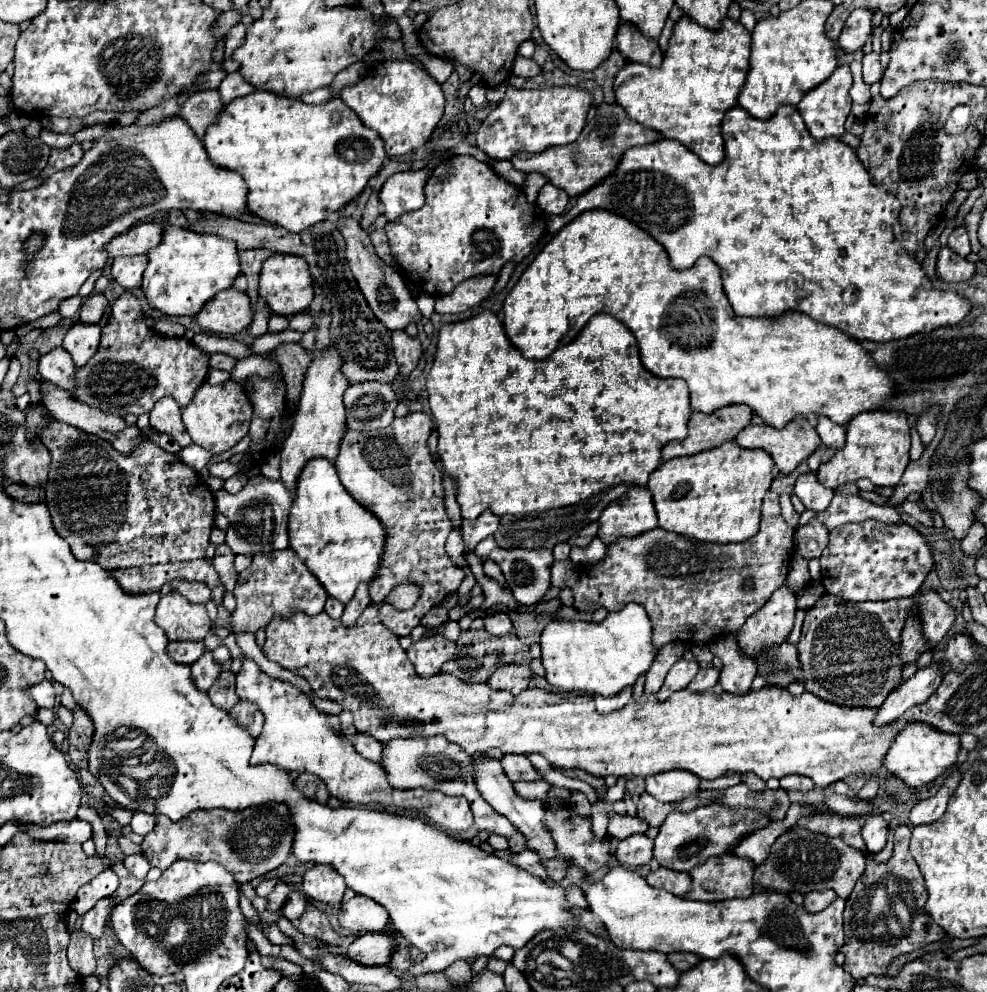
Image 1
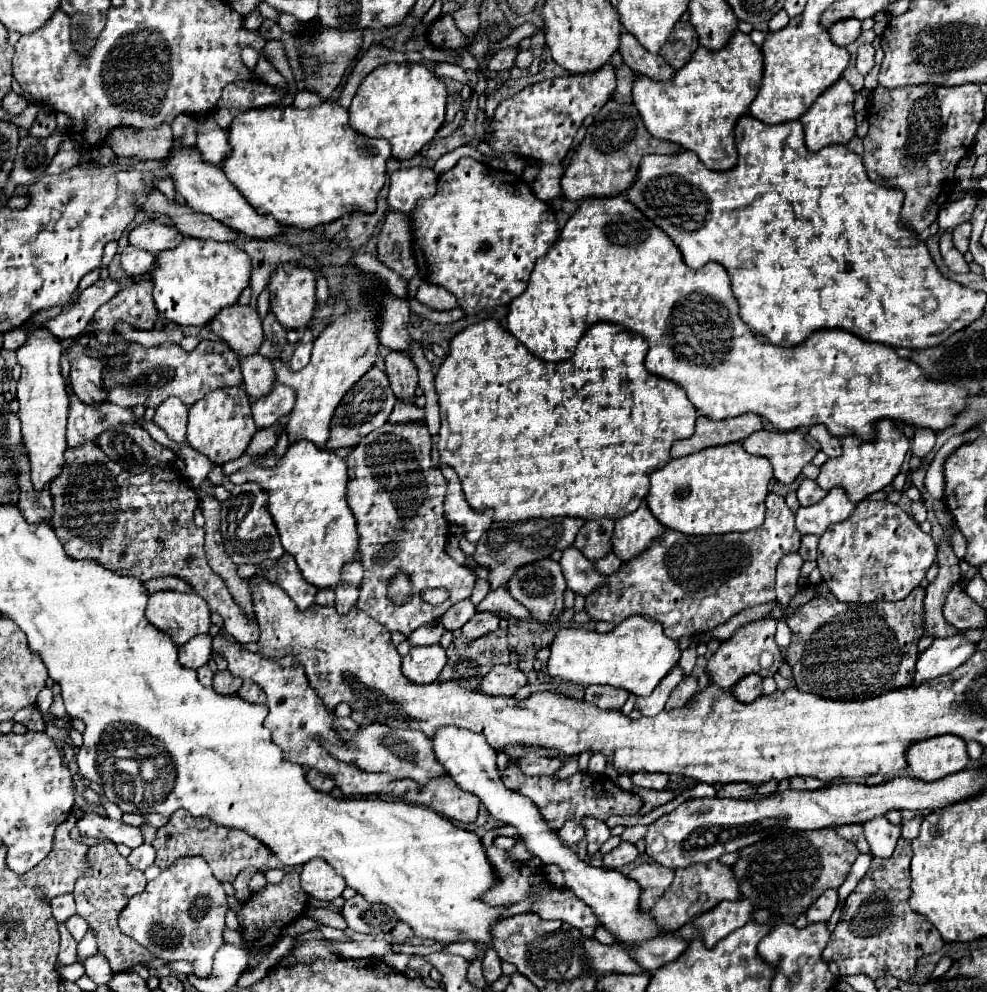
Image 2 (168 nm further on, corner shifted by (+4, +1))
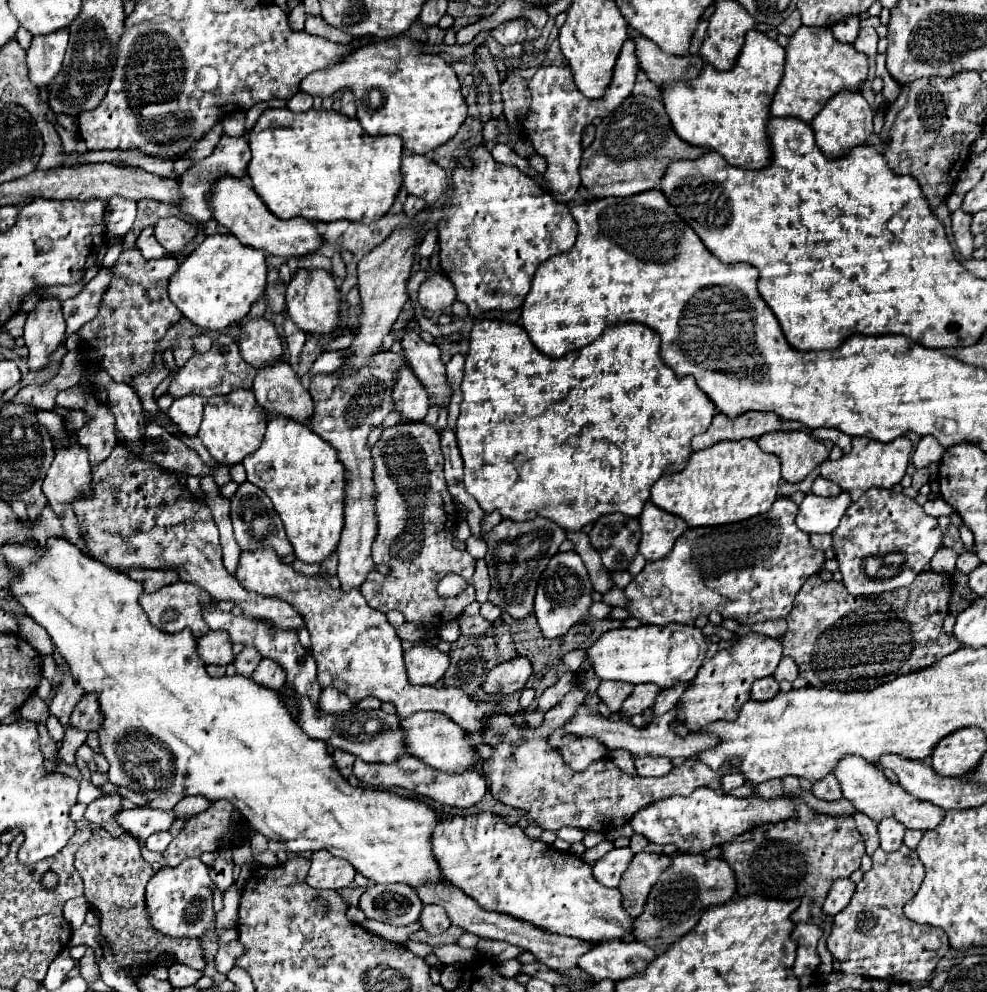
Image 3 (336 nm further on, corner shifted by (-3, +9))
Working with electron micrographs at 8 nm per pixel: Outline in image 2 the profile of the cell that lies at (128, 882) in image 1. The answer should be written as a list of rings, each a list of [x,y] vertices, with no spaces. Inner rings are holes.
[[[102,841],[102,843],[92,845],[88,851],[88,863],[90,863],[88,875],[80,875],[80,879],[76,879],[74,899],[76,899],[78,915],[84,917],[90,923],[90,929],[96,933],[98,951],[108,957],[110,969],[114,973],[126,971],[132,963],[152,961],[154,955],[148,955],[148,951],[144,951],[144,947],[140,947],[140,943],[136,943],[134,939],[128,939],[118,927],[120,911],[128,905],[128,901],[136,893],[144,891],[144,887],[146,887],[144,873],[136,871],[136,867],[132,867],[128,863],[128,859],[118,853],[118,849],[112,841]]]

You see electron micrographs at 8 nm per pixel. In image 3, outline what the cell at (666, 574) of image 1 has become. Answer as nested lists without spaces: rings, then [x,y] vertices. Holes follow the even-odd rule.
[[[779,497],[773,507],[757,517],[721,525],[721,527],[691,527],[673,545],[671,555],[647,561],[643,571],[633,577],[633,581],[623,589],[629,615],[641,623],[653,625],[693,625],[699,615],[709,615],[717,611],[725,619],[735,619],[739,623],[757,623],[769,619],[787,617],[791,611],[793,597],[803,587],[807,577],[819,571],[825,557],[809,543],[809,535],[795,525],[799,505],[789,497]]]

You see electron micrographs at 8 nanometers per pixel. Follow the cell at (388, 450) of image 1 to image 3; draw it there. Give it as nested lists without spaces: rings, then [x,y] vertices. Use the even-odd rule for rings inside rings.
[[[397,423],[397,425],[393,425],[393,427],[383,429],[379,441],[371,447],[371,459],[373,459],[373,483],[375,483],[375,499],[373,499],[373,501],[375,501],[375,515],[377,515],[377,537],[375,537],[375,541],[373,541],[373,561],[375,561],[375,565],[385,563],[385,565],[389,567],[389,573],[383,575],[383,573],[379,573],[377,569],[373,569],[373,571],[367,575],[365,583],[361,585],[363,597],[367,599],[367,603],[369,603],[371,607],[375,607],[375,609],[379,609],[379,611],[383,611],[383,613],[393,611],[393,609],[401,611],[409,623],[427,623],[427,625],[439,627],[439,625],[443,625],[443,623],[447,623],[447,621],[457,619],[459,613],[461,613],[469,603],[475,601],[475,589],[473,589],[473,585],[471,585],[471,579],[473,579],[473,573],[475,573],[475,559],[473,559],[467,551],[459,551],[459,549],[453,547],[453,531],[455,531],[457,521],[459,521],[459,511],[457,511],[457,505],[455,505],[455,501],[453,501],[453,497],[451,497],[451,493],[449,493],[449,489],[447,489],[447,481],[445,481],[445,475],[443,475],[443,461],[445,461],[445,459],[443,459],[441,445],[439,445],[439,433],[437,433],[431,425],[427,425],[427,423]],[[447,573],[457,573],[457,575],[465,577],[465,579],[469,581],[469,585],[461,591],[461,595],[451,597],[451,599],[441,599],[441,597],[437,595],[437,591],[435,591],[435,585],[437,585],[437,581],[439,581],[441,577],[445,577]]]

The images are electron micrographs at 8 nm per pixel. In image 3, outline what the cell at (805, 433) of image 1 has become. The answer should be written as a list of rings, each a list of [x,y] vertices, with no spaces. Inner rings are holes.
[[[771,431],[761,435],[757,443],[765,453],[773,453],[781,459],[781,475],[791,483],[803,481],[833,449],[831,441],[819,441],[807,431]]]

